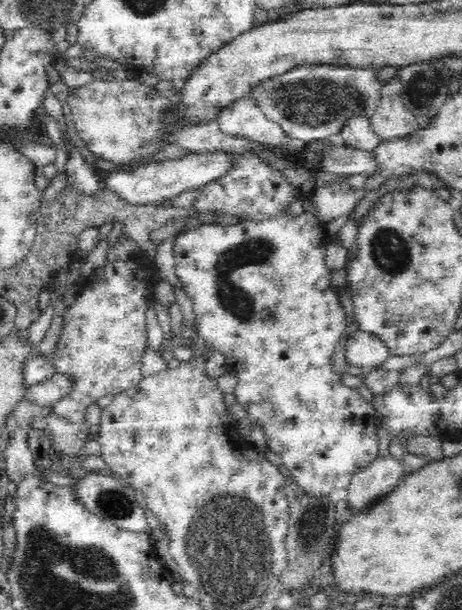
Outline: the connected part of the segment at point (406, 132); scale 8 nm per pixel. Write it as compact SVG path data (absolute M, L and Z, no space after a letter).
M396 77L390 80L390 85L382 88L379 108L370 118L372 129L382 142L405 138L420 128L420 119L402 104L400 85Z

